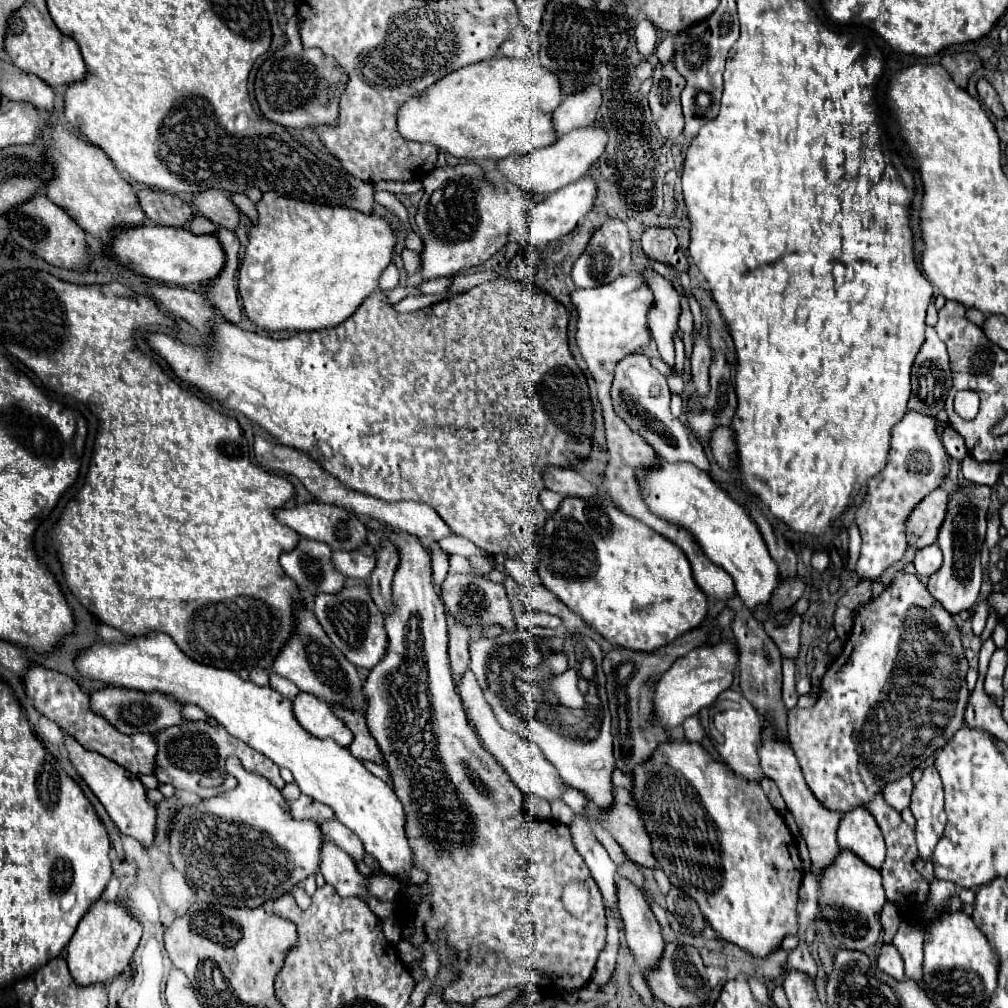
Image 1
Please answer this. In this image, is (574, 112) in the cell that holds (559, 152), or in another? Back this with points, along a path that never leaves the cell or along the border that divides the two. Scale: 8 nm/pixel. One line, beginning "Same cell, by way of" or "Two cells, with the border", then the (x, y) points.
Two cells, with the border (559, 137), (562, 137), (562, 135), (566, 135), (566, 133), (573, 132), (574, 129), (586, 128), (596, 123)

